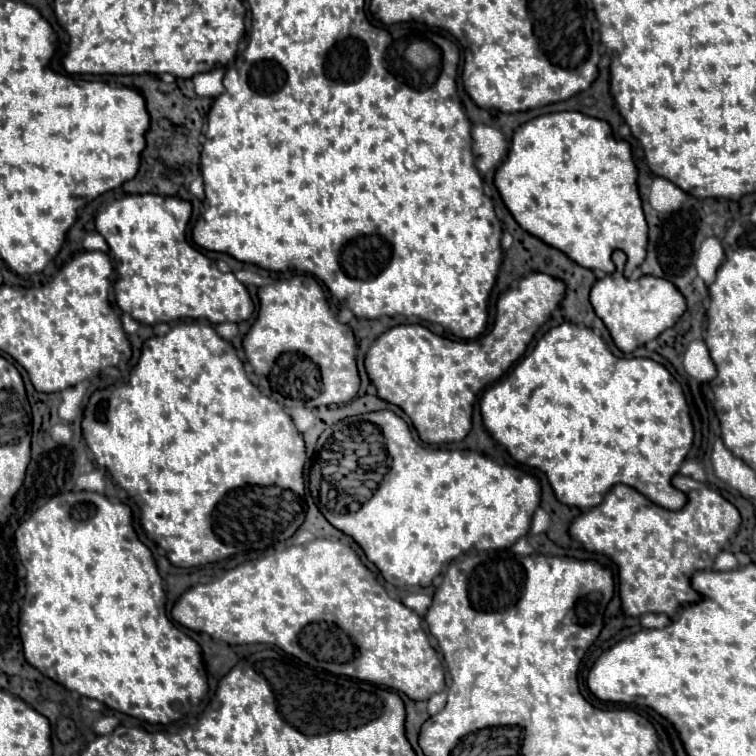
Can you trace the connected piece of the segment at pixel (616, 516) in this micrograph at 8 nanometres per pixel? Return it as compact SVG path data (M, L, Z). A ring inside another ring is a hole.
M681 474L673 476L671 482L677 482L677 490L687 496L687 504L677 512L669 512L653 504L631 486L617 484L607 492L599 506L579 514L569 526L569 536L581 542L587 552L603 554L617 566L621 576L621 610L627 616L641 616L649 612L673 616L683 602L695 602L699 596L689 584L691 574L697 570L709 570L713 566L713 558L721 552L725 542L737 532L741 524L737 508L715 490L711 490L707 484Z

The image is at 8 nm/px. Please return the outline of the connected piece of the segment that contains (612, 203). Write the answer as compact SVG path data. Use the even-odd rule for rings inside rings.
M579 112L545 114L519 126L513 134L505 162L495 172L495 186L507 210L525 232L561 250L579 266L601 270L605 274L612 274L616 269L611 262L611 254L615 250L623 250L627 254L627 278L631 278L641 266L647 248L647 222L635 180L637 168L631 160L631 146L623 140L615 140L607 122Z

